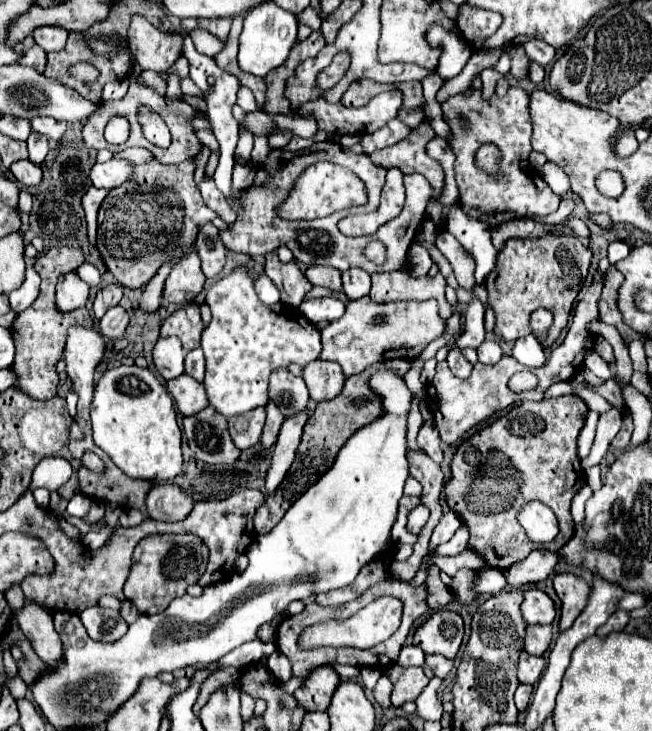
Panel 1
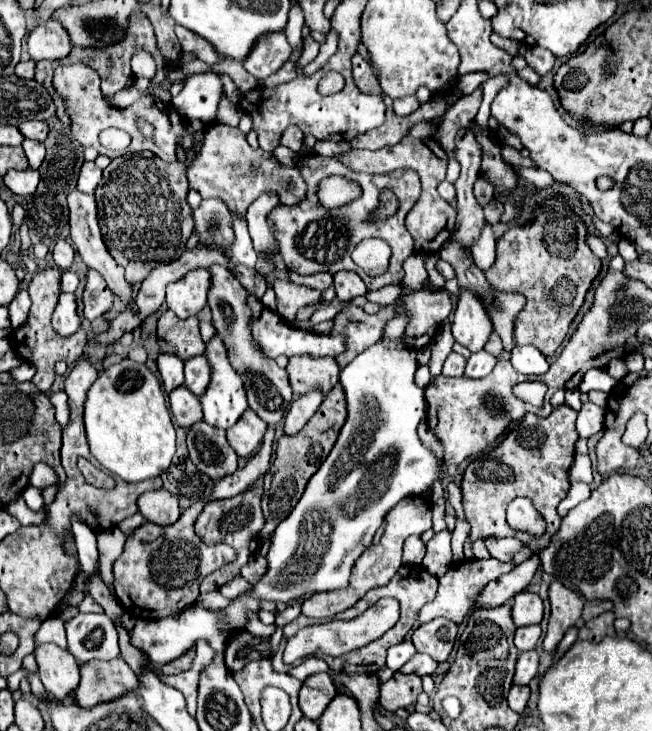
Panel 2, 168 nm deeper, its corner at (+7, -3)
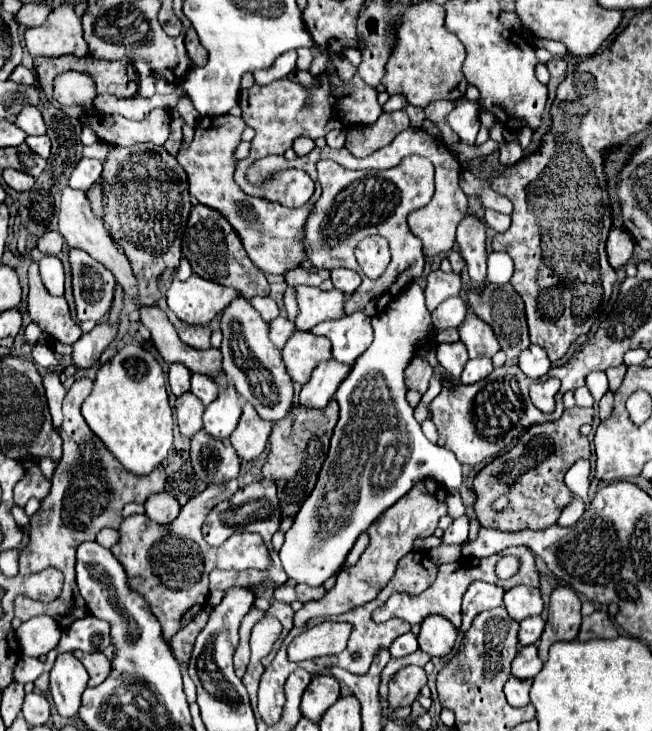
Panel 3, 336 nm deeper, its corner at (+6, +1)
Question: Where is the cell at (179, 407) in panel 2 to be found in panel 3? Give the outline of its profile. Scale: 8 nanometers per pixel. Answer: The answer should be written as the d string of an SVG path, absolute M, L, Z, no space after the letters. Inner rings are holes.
M186 392L176 400L176 420L180 434L186 438L192 438L200 428L202 428L202 414L204 414L204 404L192 396L192 392Z

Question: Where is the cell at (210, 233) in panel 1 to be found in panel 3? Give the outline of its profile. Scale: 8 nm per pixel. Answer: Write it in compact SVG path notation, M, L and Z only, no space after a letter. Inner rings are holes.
M238 298L222 312L220 328L224 332L220 352L224 356L224 372L228 380L256 408L260 418L270 422L282 420L292 408L294 392L282 354L268 338L268 324L244 298Z

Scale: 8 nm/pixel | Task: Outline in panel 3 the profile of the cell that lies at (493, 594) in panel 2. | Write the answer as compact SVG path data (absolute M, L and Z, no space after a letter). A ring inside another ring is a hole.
M472 582L468 592L464 594L462 626L458 630L466 632L470 628L470 624L472 624L472 620L482 610L492 610L496 606L502 606L502 596L504 596L504 590L500 586L486 584L486 582Z

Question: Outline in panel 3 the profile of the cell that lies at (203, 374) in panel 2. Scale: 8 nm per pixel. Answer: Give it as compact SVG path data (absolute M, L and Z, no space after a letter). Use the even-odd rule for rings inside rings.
M192 374L192 390L190 392L194 396L198 396L204 406L208 406L210 402L214 402L218 398L220 388L216 388L216 384L212 384L212 380L208 380L208 376Z

